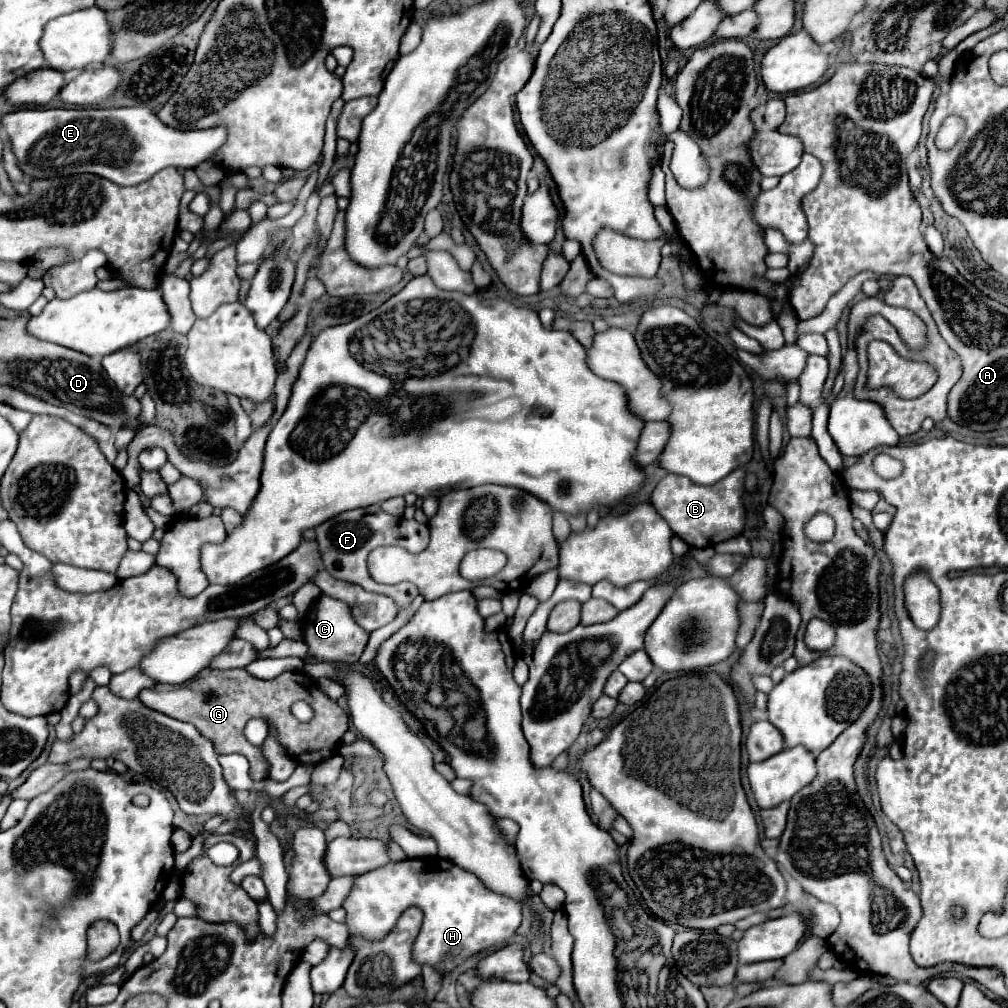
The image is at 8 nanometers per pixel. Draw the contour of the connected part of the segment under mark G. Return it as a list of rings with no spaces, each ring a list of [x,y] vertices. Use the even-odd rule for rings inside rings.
[[[205,669],[195,679],[183,683],[183,685],[155,685],[149,689],[143,689],[137,699],[151,707],[153,711],[159,711],[163,715],[175,717],[179,721],[191,723],[197,727],[197,731],[213,741],[213,747],[217,753],[239,753],[249,759],[251,765],[251,779],[267,779],[269,775],[269,761],[263,755],[263,749],[257,745],[251,745],[243,729],[249,719],[263,719],[269,727],[277,729],[277,741],[285,749],[289,757],[295,757],[297,763],[303,765],[317,765],[323,759],[331,757],[339,743],[343,733],[349,729],[349,717],[347,713],[313,683],[313,679],[303,671],[287,671],[271,681],[261,681],[245,671],[245,669],[227,669],[227,671],[213,671]],[[297,701],[305,701],[313,709],[313,719],[307,723],[301,723],[293,713],[291,705]]]

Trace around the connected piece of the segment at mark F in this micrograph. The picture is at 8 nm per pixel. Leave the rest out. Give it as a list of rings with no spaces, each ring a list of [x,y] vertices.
[[[371,505],[371,507],[363,507],[363,509],[355,509],[355,511],[345,511],[341,515],[335,515],[327,523],[319,525],[315,529],[315,533],[317,533],[319,551],[323,555],[325,571],[329,571],[335,579],[357,583],[365,591],[383,593],[383,595],[395,599],[399,609],[407,609],[411,605],[411,601],[419,595],[419,591],[417,591],[417,587],[413,583],[381,585],[381,583],[373,581],[371,575],[369,575],[369,569],[367,569],[367,555],[375,547],[381,547],[381,545],[397,545],[397,547],[407,549],[409,553],[421,553],[427,547],[427,543],[429,543],[429,529],[427,529],[427,525],[421,525],[417,521],[407,521],[403,517],[393,517],[393,515],[385,513],[385,511],[381,511],[379,505]]]

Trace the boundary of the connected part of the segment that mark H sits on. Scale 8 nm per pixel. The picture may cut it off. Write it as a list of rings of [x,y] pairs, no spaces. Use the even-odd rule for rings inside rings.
[[[425,857],[389,863],[355,877],[353,889],[343,903],[343,909],[347,911],[345,925],[349,929],[349,939],[385,939],[395,927],[399,915],[409,907],[419,907],[423,911],[423,925],[413,943],[413,959],[419,965],[437,969],[441,975],[451,973],[473,955],[505,947],[521,925],[519,903],[489,891],[473,873],[463,871],[447,859]]]

